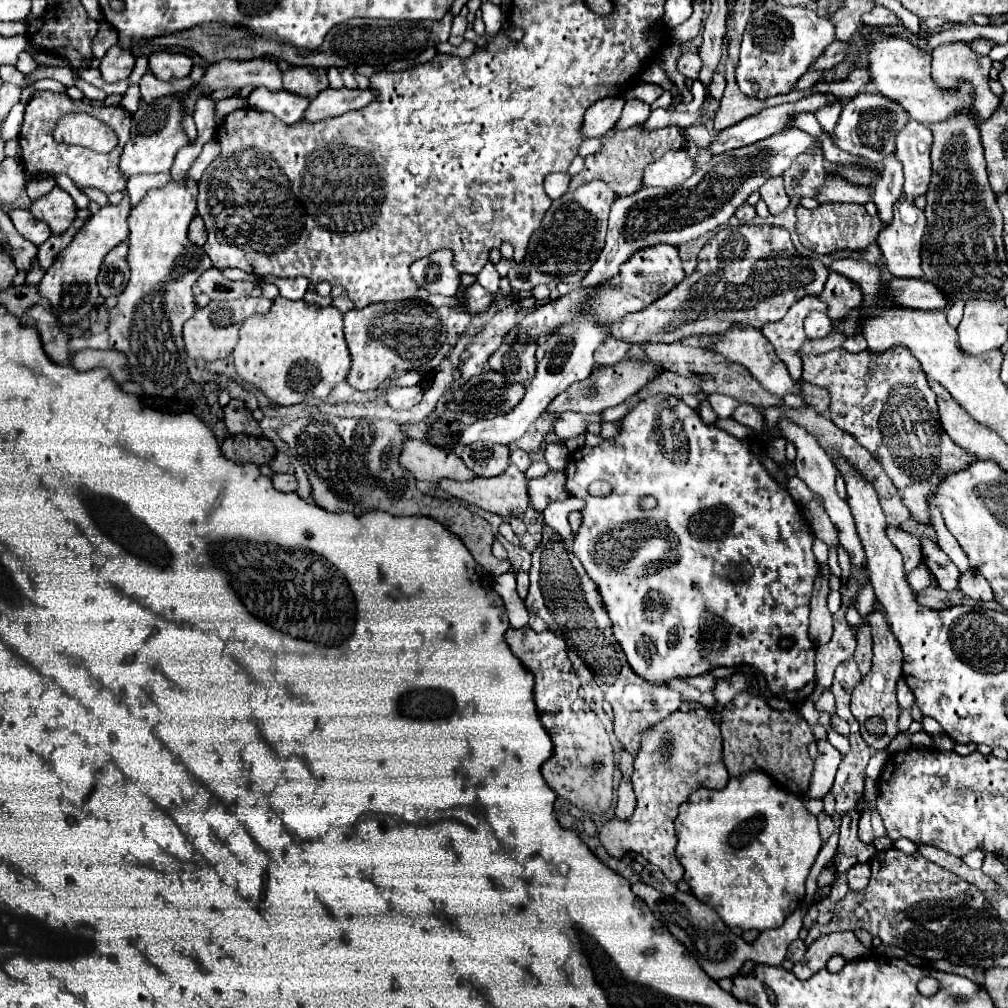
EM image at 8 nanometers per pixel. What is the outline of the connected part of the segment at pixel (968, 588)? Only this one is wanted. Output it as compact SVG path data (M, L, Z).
M968 570L960 576L958 580L958 590L964 592L968 598L974 598L974 600L992 600L992 588L988 588L988 582L980 576L980 572L976 570Z

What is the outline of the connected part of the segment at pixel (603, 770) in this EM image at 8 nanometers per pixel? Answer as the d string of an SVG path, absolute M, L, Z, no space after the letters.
M508 628L506 644L512 654L534 674L534 700L542 726L552 738L554 752L542 766L546 784L572 806L590 816L602 816L612 806L612 778L614 778L614 748L598 720L598 716L580 698L580 682L568 660L566 642L552 634L536 634L532 628Z

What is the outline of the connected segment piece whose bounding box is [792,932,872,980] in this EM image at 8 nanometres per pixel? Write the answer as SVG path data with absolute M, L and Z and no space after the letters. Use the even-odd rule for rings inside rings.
M834 932L834 934L824 934L818 940L814 940L808 946L806 956L794 964L792 972L796 974L796 978L800 980L808 980L812 978L818 970L822 970L828 962L828 958L832 956L842 956L848 962L858 960L858 958L866 958L872 954L870 948L862 946L858 942L858 938L854 936L854 932Z

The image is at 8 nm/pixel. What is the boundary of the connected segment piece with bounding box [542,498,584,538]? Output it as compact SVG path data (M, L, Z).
M568 498L562 502L552 502L546 506L546 510L542 512L544 516L544 524L548 524L550 528L554 528L556 532L560 532L562 538L570 536L570 526L568 526L568 514L572 510L580 510L584 506L582 500L578 498Z

